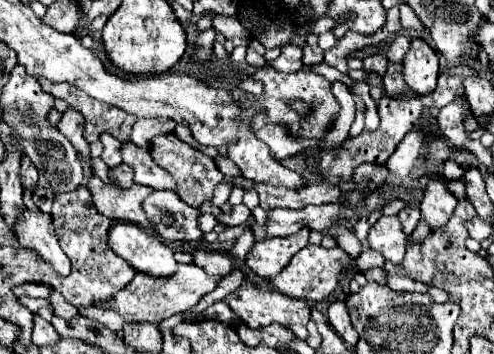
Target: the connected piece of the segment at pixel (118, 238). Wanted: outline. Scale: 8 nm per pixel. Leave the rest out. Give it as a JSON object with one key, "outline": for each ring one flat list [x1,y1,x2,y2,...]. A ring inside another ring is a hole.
{"outline":[[118,223,110,227,108,243,140,273,166,277,176,271,174,251,156,235,150,235,148,231,142,231,132,223]]}

